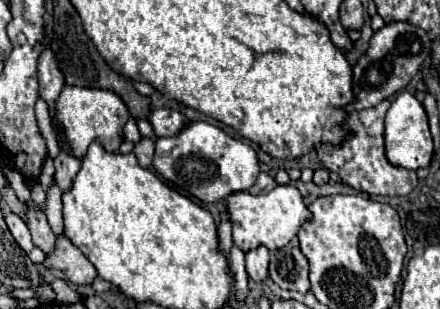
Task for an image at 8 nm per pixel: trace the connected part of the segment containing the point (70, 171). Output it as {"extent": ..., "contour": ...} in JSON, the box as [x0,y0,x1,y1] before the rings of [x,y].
{"extent":[54,152,80,192],"contour":[[[60,152],[60,156],[54,160],[54,166],[56,166],[58,188],[62,192],[68,192],[68,188],[72,188],[72,180],[76,178],[76,172],[80,172],[80,160]]]}

